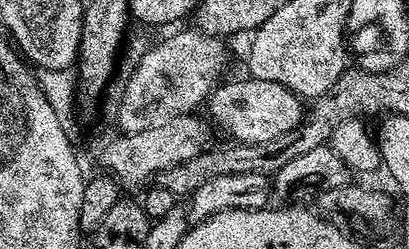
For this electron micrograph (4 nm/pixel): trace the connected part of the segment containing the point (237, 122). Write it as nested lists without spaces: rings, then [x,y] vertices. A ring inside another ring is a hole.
[[[252,77],[235,79],[232,83],[220,82],[205,103],[210,122],[215,123],[236,143],[264,143],[273,141],[302,123],[305,118],[305,103],[289,88],[273,81]]]

